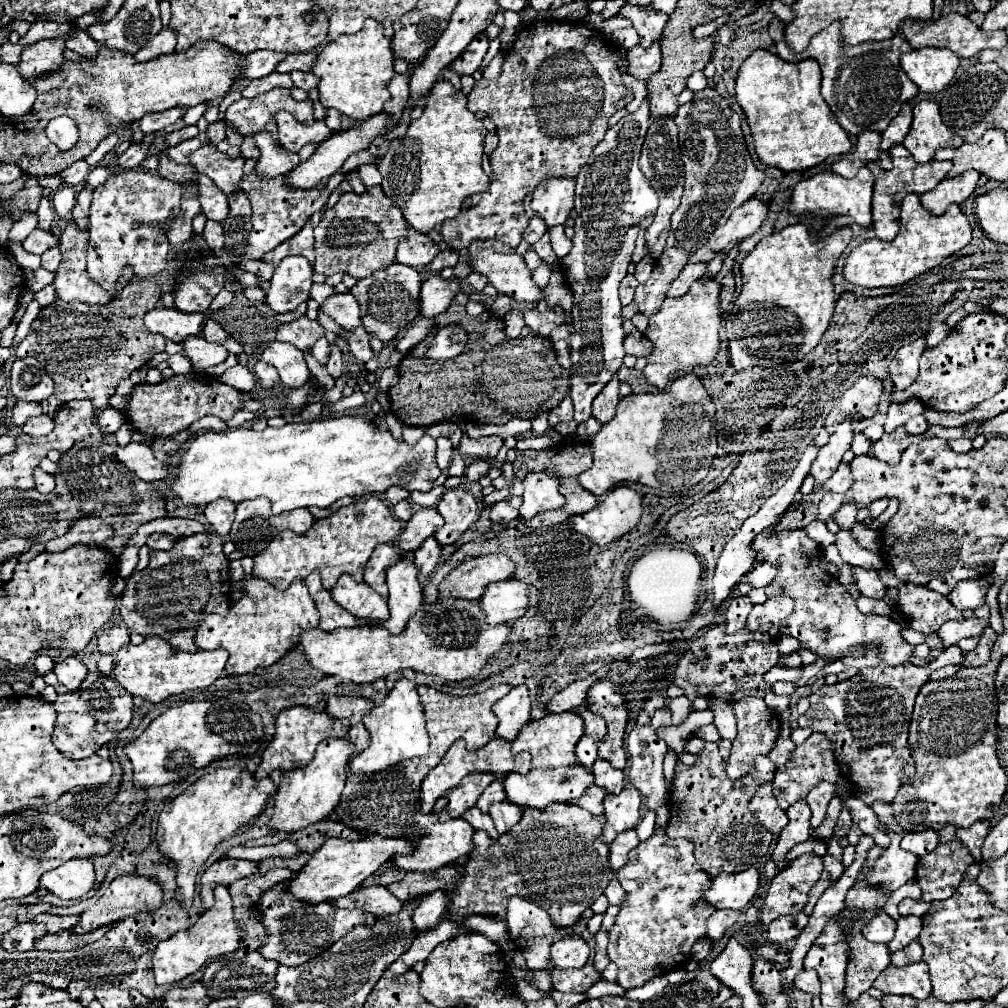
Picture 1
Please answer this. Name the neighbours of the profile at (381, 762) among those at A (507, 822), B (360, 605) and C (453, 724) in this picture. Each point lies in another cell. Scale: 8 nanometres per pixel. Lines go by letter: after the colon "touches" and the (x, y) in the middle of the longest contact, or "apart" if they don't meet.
A: apart
B: apart
C: touches (422, 709)

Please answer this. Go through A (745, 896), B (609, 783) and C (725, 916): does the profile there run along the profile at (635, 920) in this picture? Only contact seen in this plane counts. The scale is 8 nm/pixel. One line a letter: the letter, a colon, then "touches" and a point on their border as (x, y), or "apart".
A: touches (706, 899)
B: apart
C: touches (706, 922)

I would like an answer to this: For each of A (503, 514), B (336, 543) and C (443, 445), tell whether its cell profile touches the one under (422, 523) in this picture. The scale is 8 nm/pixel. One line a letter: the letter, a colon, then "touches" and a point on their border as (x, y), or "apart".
A: apart
B: touches (402, 531)
C: apart

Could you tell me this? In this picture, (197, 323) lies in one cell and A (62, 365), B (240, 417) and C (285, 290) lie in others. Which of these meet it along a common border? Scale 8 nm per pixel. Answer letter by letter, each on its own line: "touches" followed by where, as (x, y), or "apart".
A: touches (149, 329)
B: apart
C: apart

